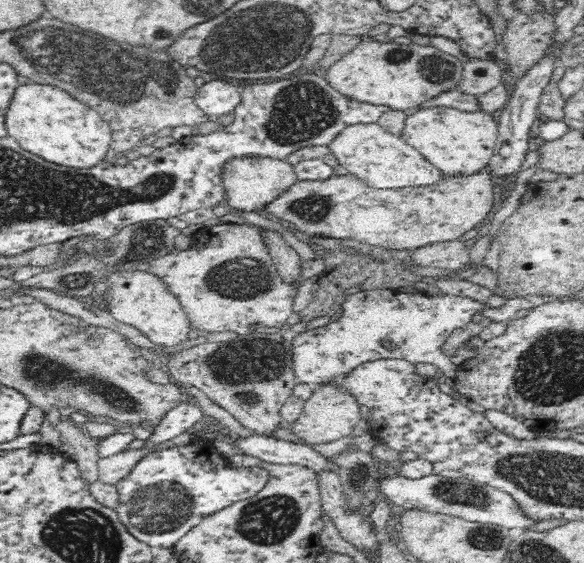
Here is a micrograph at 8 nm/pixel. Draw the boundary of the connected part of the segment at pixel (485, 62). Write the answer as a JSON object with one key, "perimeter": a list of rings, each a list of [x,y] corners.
{"perimeter":[[[493,55],[470,58],[463,63],[461,78],[456,89],[468,95],[480,95],[498,87],[505,71],[503,63],[496,63]]]}

